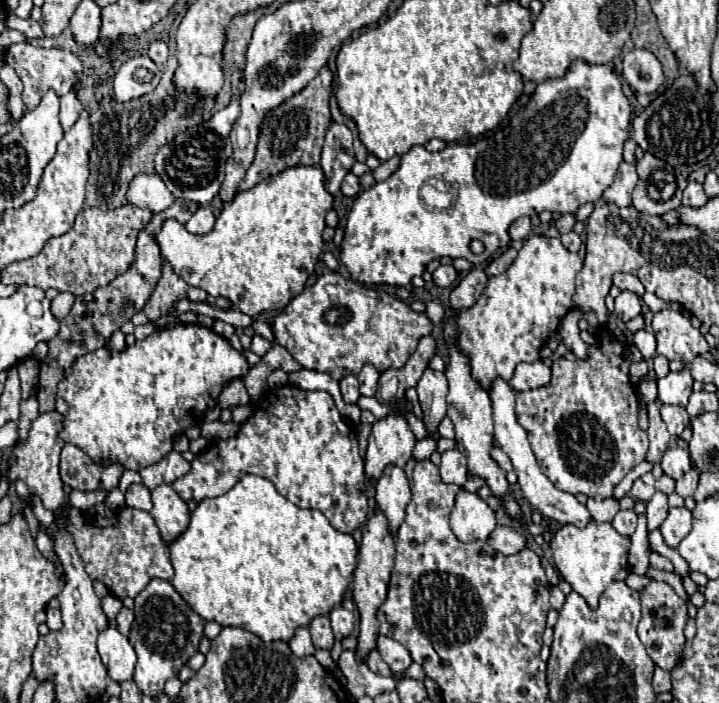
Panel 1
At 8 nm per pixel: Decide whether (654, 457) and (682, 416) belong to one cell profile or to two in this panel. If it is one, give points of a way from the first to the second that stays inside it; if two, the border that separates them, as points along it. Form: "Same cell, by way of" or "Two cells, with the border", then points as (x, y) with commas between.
Two cells, with the border (663, 405), (660, 408), (660, 416), (662, 417), (664, 424), (666, 424), (668, 432), (671, 434), (671, 437), (673, 439)

